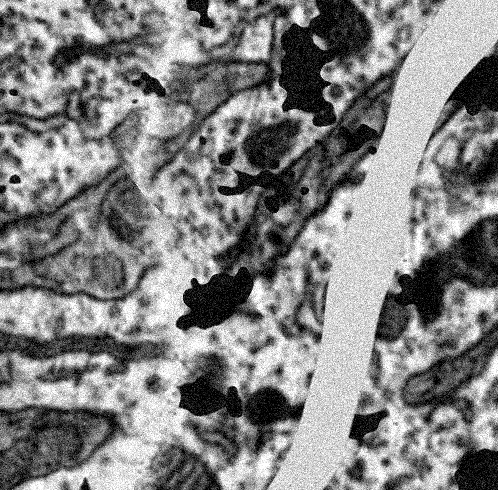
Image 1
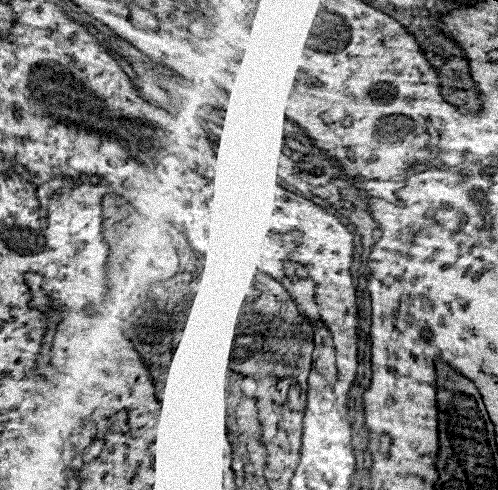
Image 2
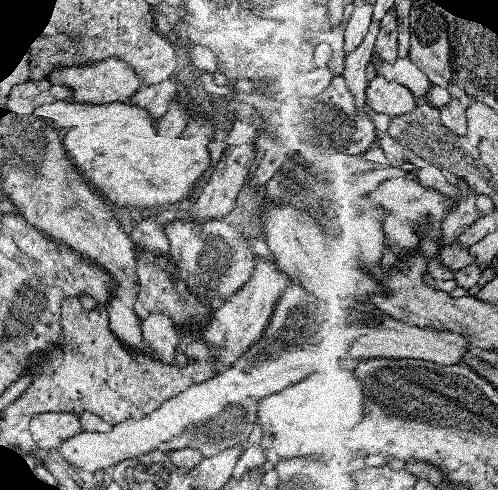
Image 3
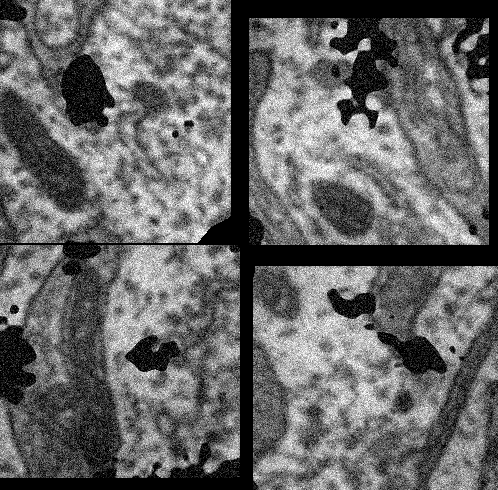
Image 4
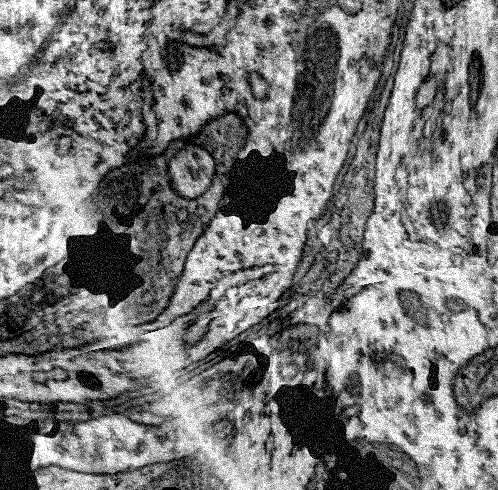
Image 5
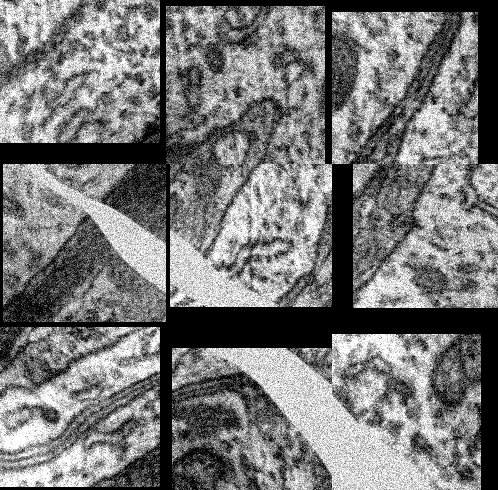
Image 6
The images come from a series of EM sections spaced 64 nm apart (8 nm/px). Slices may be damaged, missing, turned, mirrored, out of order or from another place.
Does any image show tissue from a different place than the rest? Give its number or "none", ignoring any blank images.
3

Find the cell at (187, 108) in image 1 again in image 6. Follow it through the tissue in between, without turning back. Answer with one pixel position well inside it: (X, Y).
(229, 153)

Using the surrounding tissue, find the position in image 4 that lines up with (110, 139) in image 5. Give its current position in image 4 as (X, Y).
(135, 465)

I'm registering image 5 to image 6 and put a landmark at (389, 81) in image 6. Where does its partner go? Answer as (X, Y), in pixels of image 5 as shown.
(368, 68)

